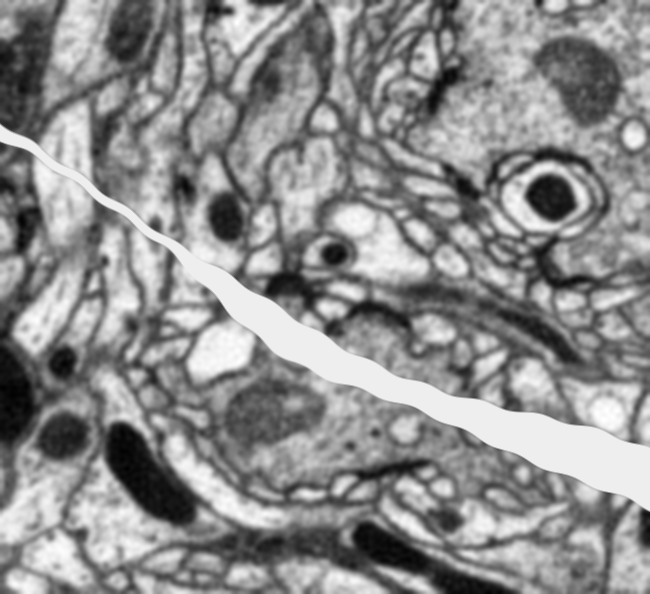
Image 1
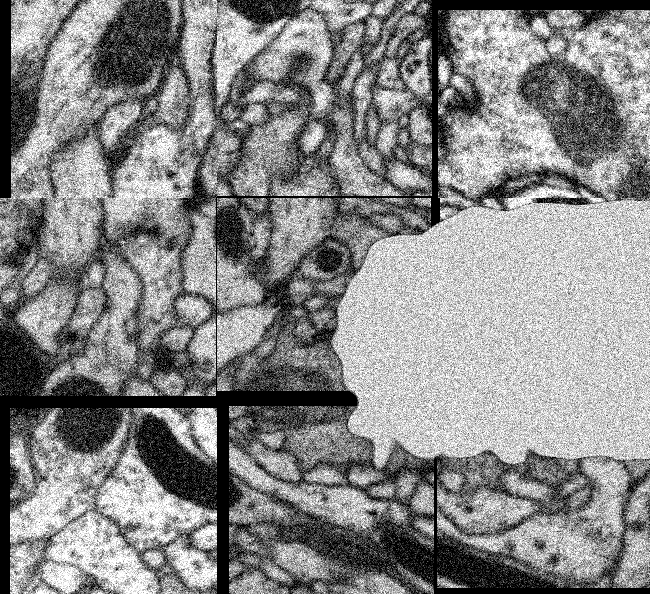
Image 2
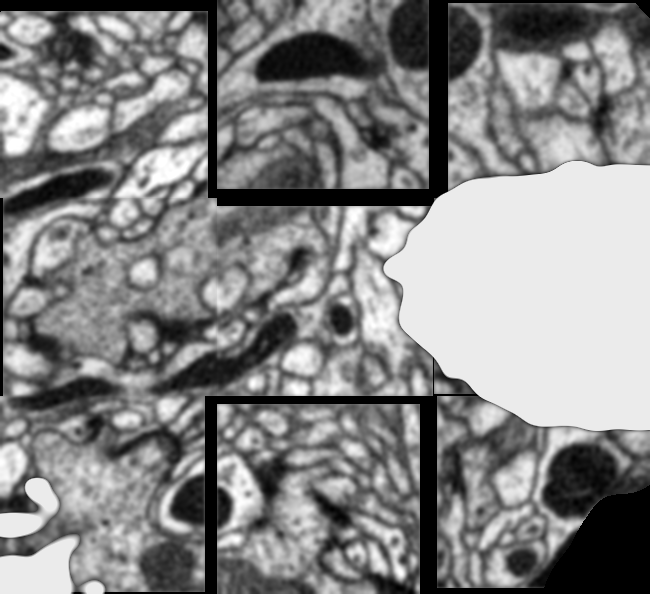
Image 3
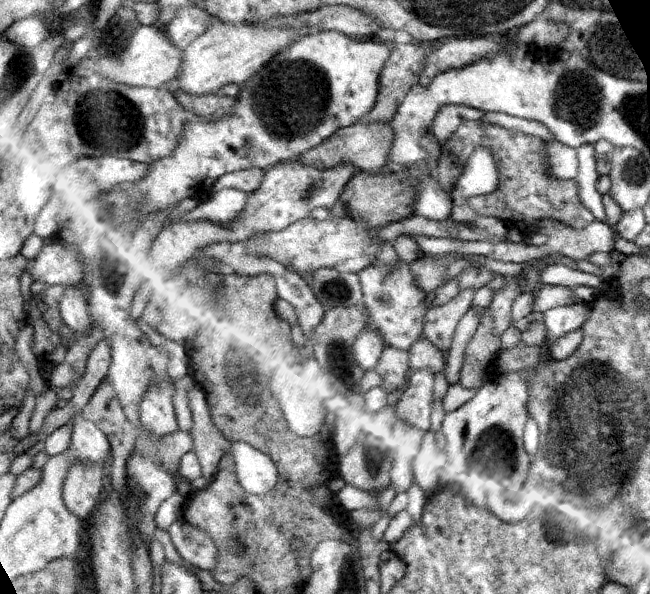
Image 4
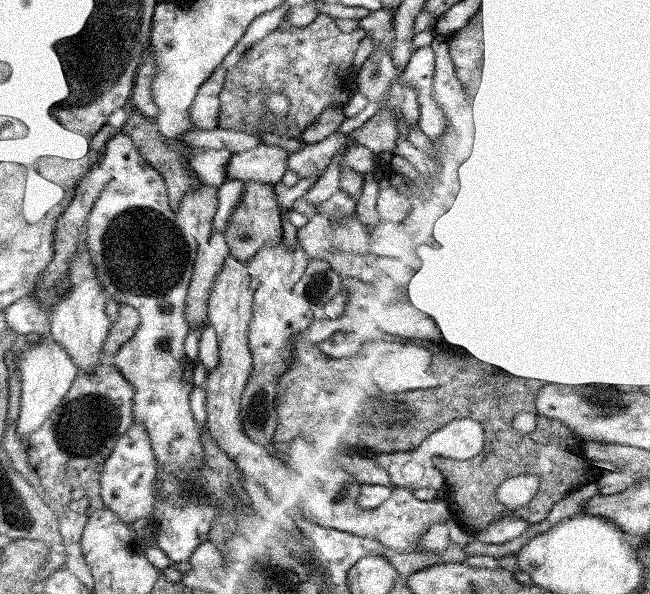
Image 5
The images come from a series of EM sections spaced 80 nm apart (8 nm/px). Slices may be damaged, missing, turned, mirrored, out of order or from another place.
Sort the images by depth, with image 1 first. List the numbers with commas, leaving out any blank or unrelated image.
1, 2, 3, 4, 5

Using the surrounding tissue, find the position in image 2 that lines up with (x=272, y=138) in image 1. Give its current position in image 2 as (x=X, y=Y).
(x=271, y=147)

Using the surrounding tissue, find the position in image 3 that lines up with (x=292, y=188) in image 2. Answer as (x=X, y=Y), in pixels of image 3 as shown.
(x=423, y=359)

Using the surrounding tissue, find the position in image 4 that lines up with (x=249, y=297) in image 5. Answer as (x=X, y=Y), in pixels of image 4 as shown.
(x=294, y=213)

